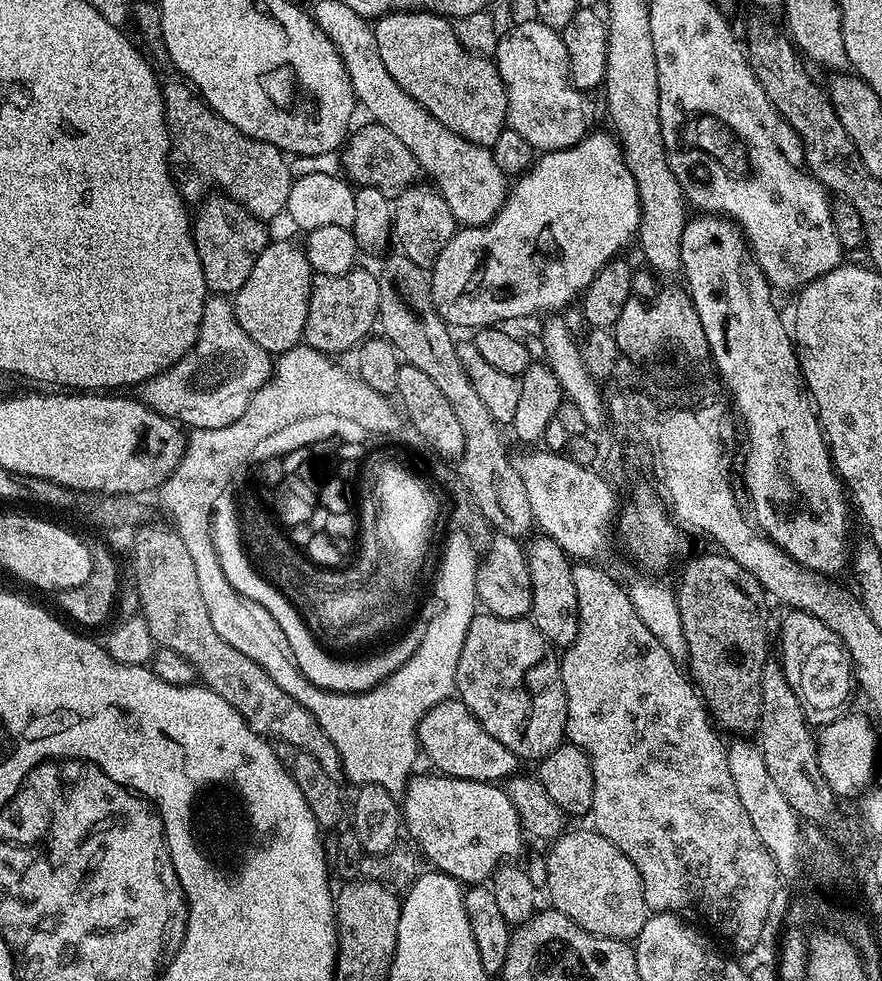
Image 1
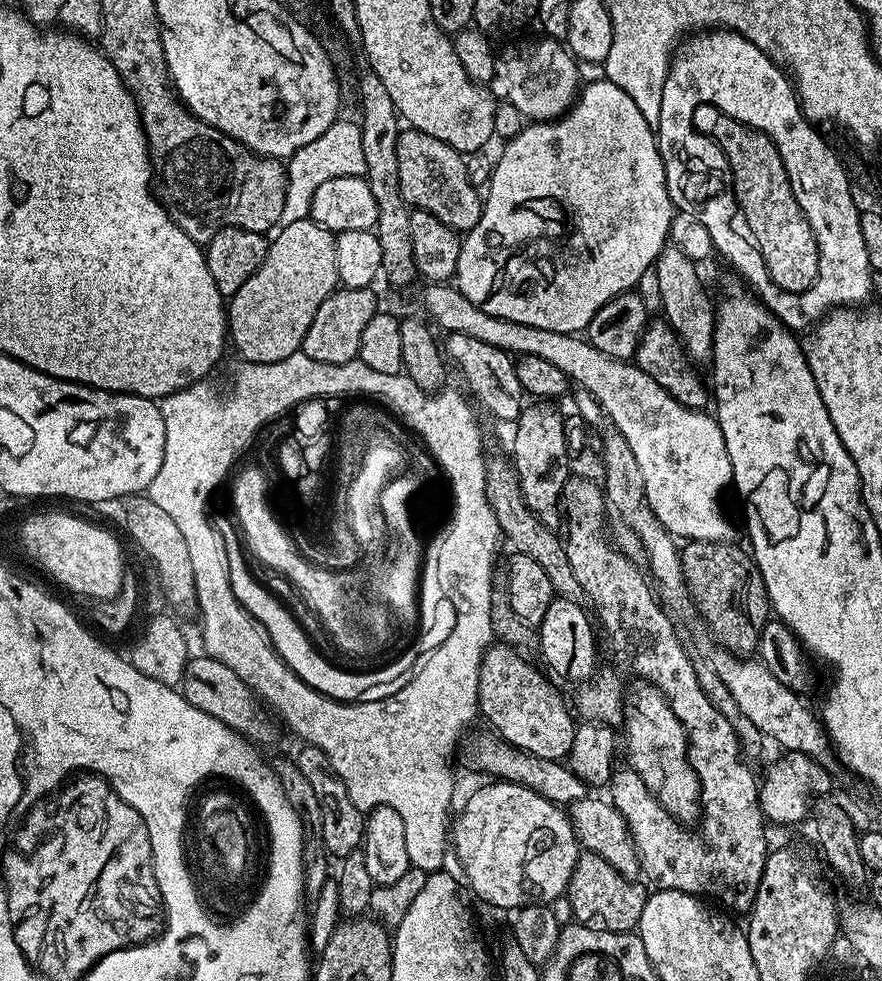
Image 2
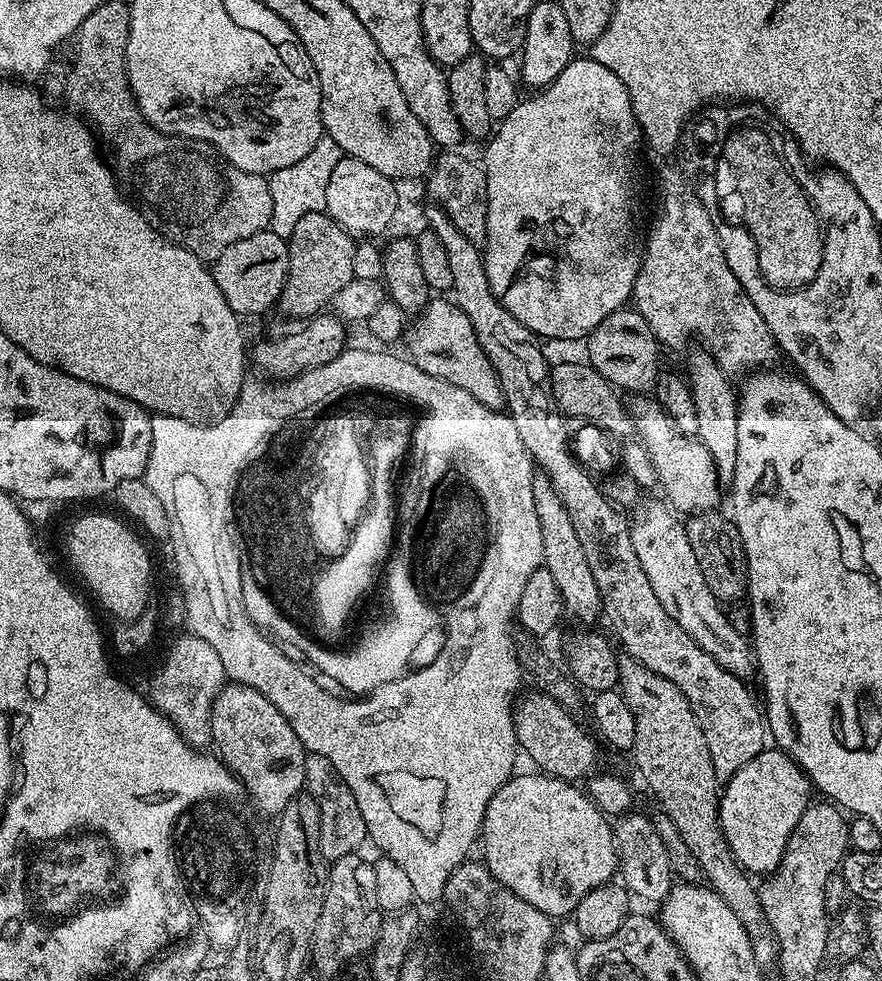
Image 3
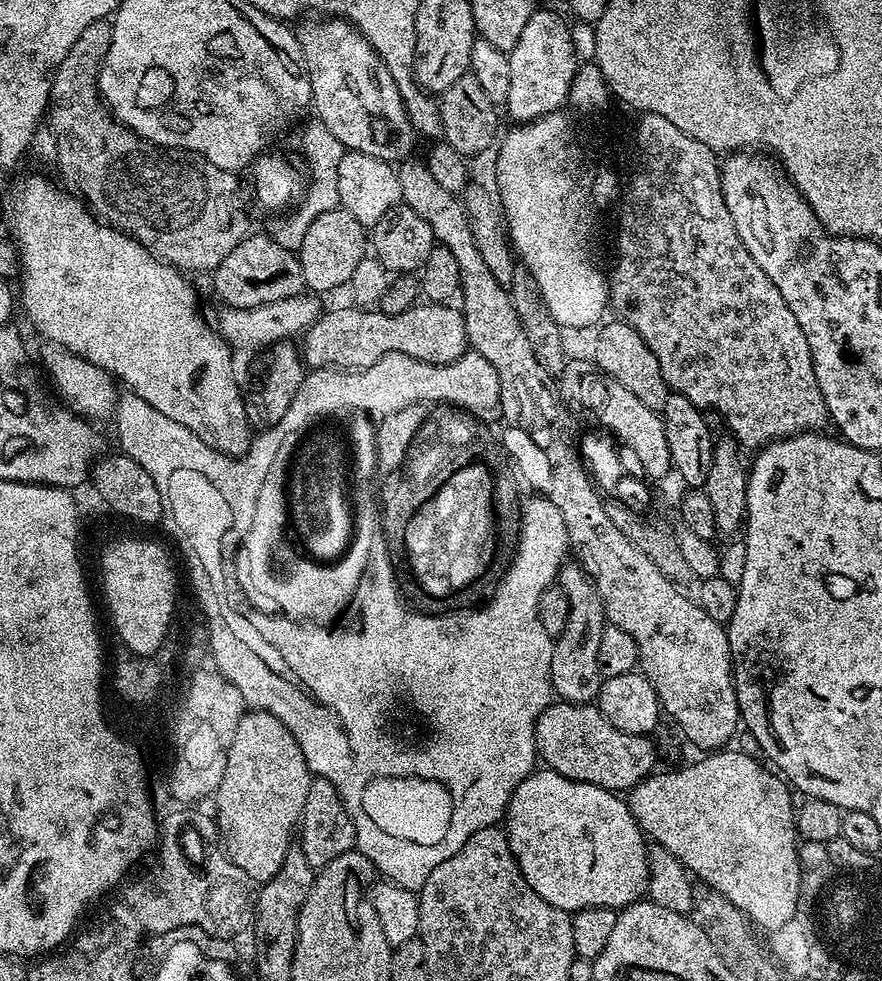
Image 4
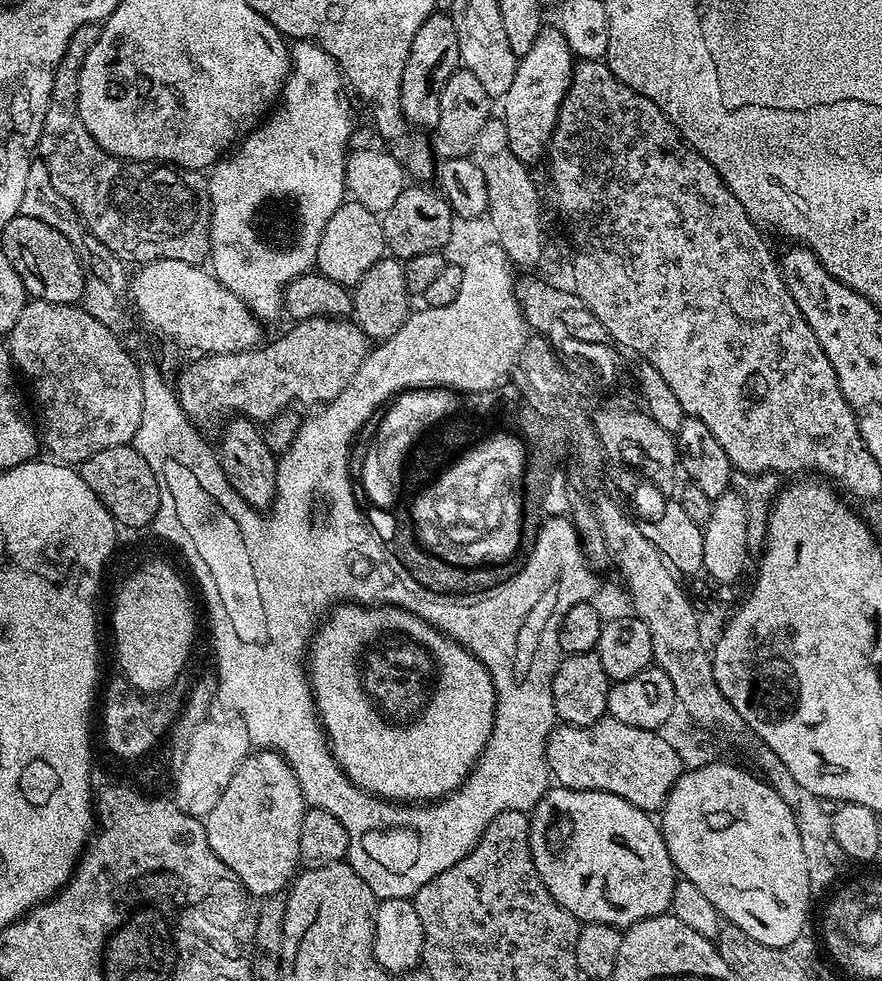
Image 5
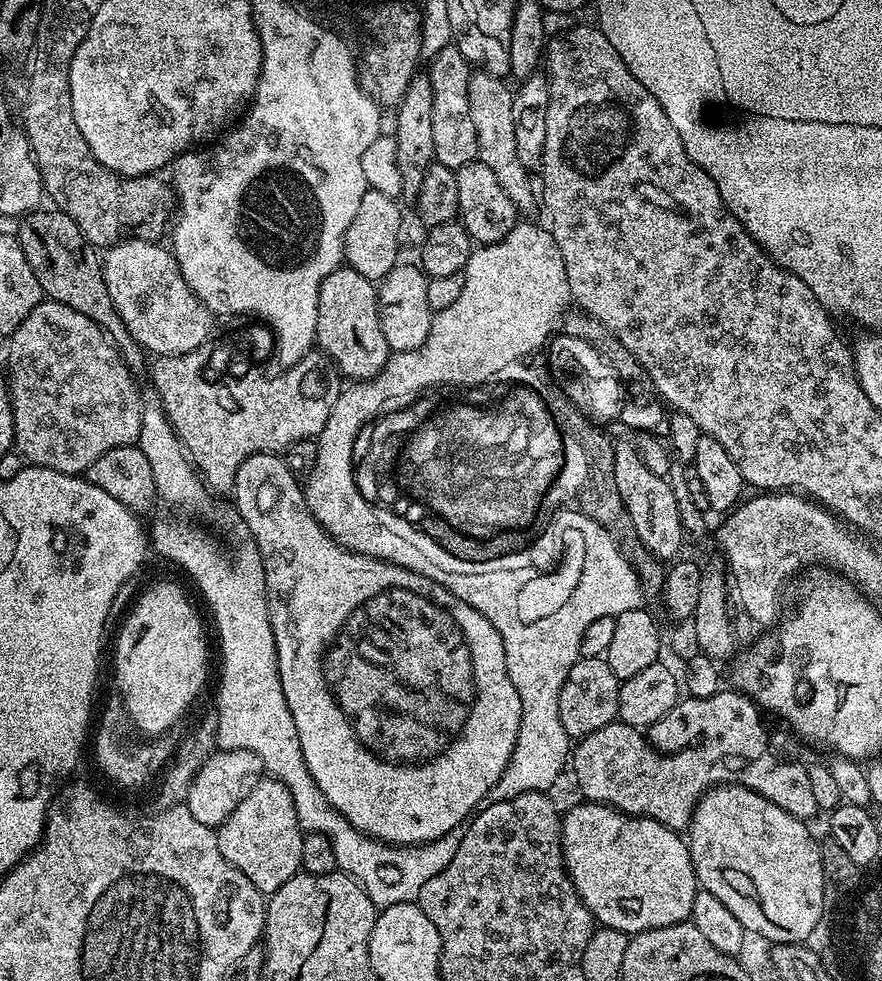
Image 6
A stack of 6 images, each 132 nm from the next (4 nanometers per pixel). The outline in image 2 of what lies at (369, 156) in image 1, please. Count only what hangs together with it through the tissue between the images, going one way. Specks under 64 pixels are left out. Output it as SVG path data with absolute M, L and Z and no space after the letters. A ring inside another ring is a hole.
M411 126L405 127L396 140L396 153L400 193L405 204L421 212L434 214L438 222L446 222L446 226L458 234L466 233L476 225L480 217L482 196L476 193L468 177L465 157L461 153L446 146L446 142L438 142L438 138L430 138L430 134L422 134Z

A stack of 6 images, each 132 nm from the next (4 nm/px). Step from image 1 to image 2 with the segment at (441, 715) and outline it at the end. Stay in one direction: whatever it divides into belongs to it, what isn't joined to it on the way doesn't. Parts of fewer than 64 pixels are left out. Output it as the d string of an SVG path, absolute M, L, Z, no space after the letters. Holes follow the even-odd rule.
M495 734L487 735L476 736L472 741L469 739L463 745L462 756L464 752L469 766L474 771L485 772L488 778L495 778L500 782L526 786L530 790L542 794L547 800L553 800L561 806L570 806L574 801L589 795L589 785L584 784L582 778L578 778L578 774L574 774L567 763L550 758L538 758L534 754L524 752L521 748L508 744Z

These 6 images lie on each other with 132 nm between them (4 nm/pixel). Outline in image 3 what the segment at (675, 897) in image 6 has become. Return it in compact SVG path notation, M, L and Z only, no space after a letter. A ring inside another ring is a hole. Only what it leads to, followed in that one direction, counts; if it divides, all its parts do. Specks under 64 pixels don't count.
M535 774L536 776L513 775L490 798L490 806L486 806L482 844L484 840L483 863L488 865L490 874L502 886L506 886L522 902L530 902L530 906L538 906L547 916L571 917L576 911L578 902L590 894L590 890L602 887L613 879L618 872L616 855L616 833L609 817L594 806L587 791L575 783L559 780L556 776Z

